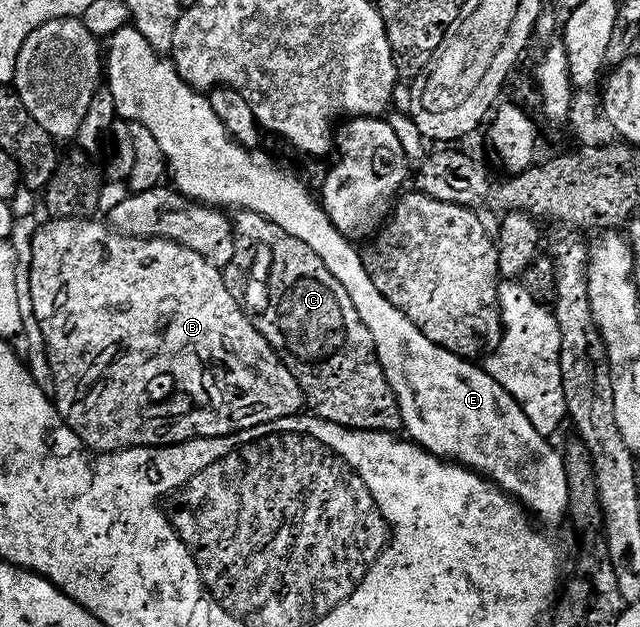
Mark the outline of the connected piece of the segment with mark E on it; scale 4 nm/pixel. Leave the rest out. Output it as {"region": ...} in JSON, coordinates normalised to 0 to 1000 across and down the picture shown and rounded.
{"region":[[[200,43],[175,56],[169,72],[173,73],[169,78],[166,73],[164,78],[164,136],[177,152],[181,182],[200,196],[223,198],[239,212],[239,220],[245,222],[247,233],[256,242],[264,282],[273,287],[272,300],[306,324],[322,324],[331,330],[363,327],[363,335],[388,333],[423,351],[439,362],[439,368],[458,375],[458,381],[470,381],[477,394],[489,394],[502,419],[514,426],[514,439],[520,439],[520,445],[527,445],[527,451],[545,464],[545,477],[552,477],[552,490],[558,490],[564,515],[570,515],[570,522],[577,522],[577,534],[583,534],[586,565],[592,569],[602,604],[623,644],[634,695],[656,716],[666,716],[680,729],[755,756],[763,767],[773,769],[788,786],[805,794],[844,833],[848,829],[855,837],[867,837],[878,825],[884,826],[891,786],[881,724],[873,716],[867,718],[861,711],[863,705],[847,697],[833,675],[827,675],[827,662],[814,656],[802,630],[795,630],[783,611],[764,600],[759,587],[748,584],[747,589],[742,584],[747,581],[738,579],[731,571],[695,560],[670,542],[627,494],[614,490],[614,483],[608,483],[608,477],[602,477],[602,470],[583,458],[583,445],[577,445],[577,432],[570,432],[566,402],[520,362],[514,343],[481,297],[472,287],[467,290],[458,278],[434,270],[427,258],[411,258],[408,252],[397,250],[392,246],[397,242],[388,241],[366,223],[339,177],[333,177],[328,159],[316,147],[291,136],[275,113],[272,97],[250,88],[227,62],[227,56],[216,53],[209,43]]]}

